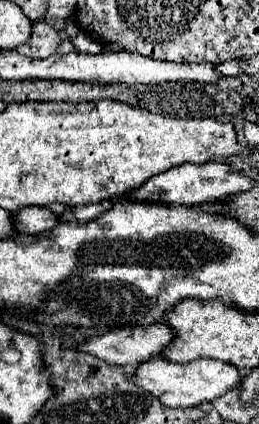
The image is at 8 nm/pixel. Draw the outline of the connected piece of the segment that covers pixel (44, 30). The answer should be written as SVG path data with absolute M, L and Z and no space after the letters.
M40 18L38 22L32 22L32 36L28 42L24 42L22 46L18 46L16 50L24 56L32 56L32 58L48 58L52 54L56 54L58 46L60 46L60 32L54 26L54 20L50 18Z

